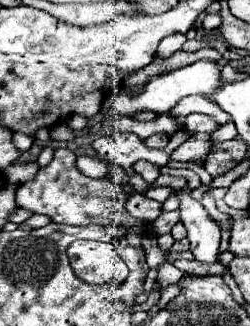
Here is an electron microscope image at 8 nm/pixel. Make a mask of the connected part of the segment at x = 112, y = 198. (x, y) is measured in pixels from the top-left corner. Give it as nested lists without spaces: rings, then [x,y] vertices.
[[[55,149],[53,161],[47,167],[41,167],[37,175],[17,187],[17,205],[29,209],[33,213],[45,213],[55,223],[65,225],[115,225],[119,217],[127,215],[125,201],[129,193],[123,191],[117,183],[111,181],[109,175],[101,179],[89,179],[75,169],[75,155],[69,149]]]

